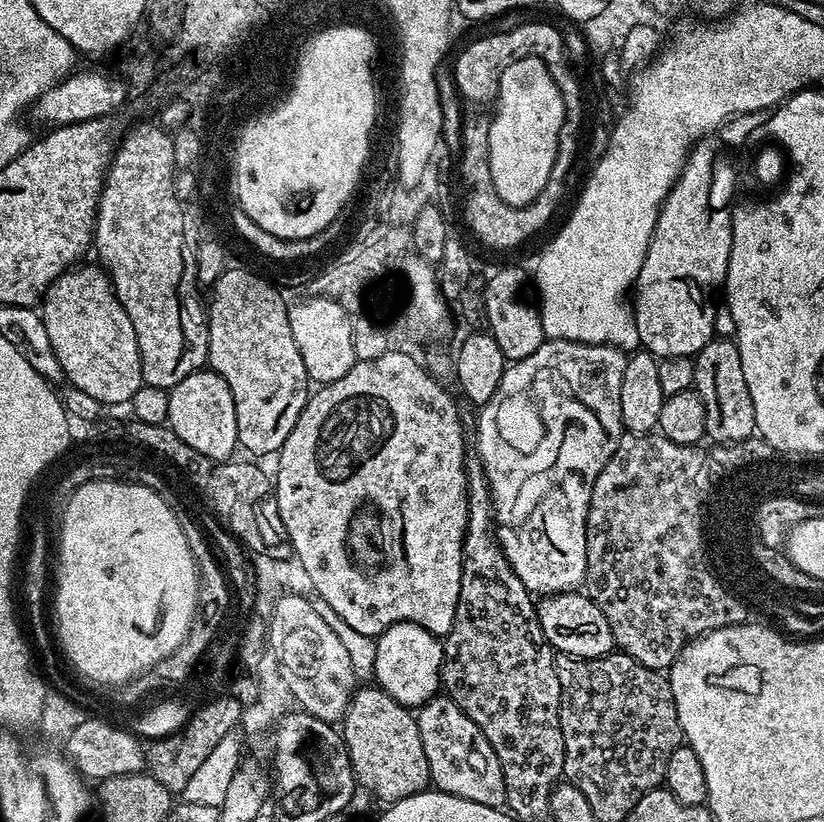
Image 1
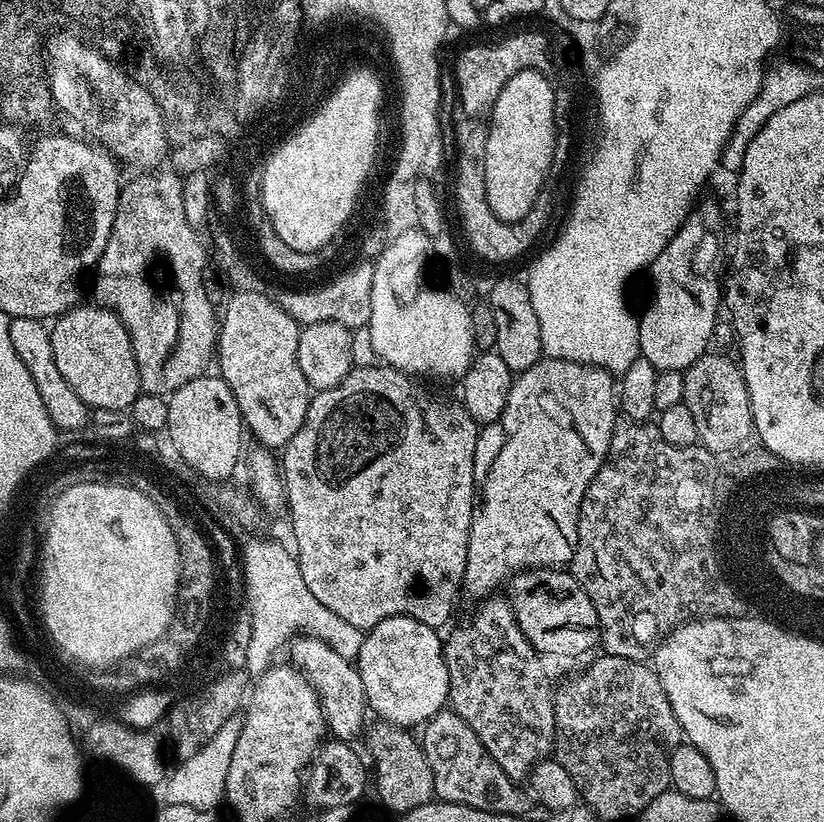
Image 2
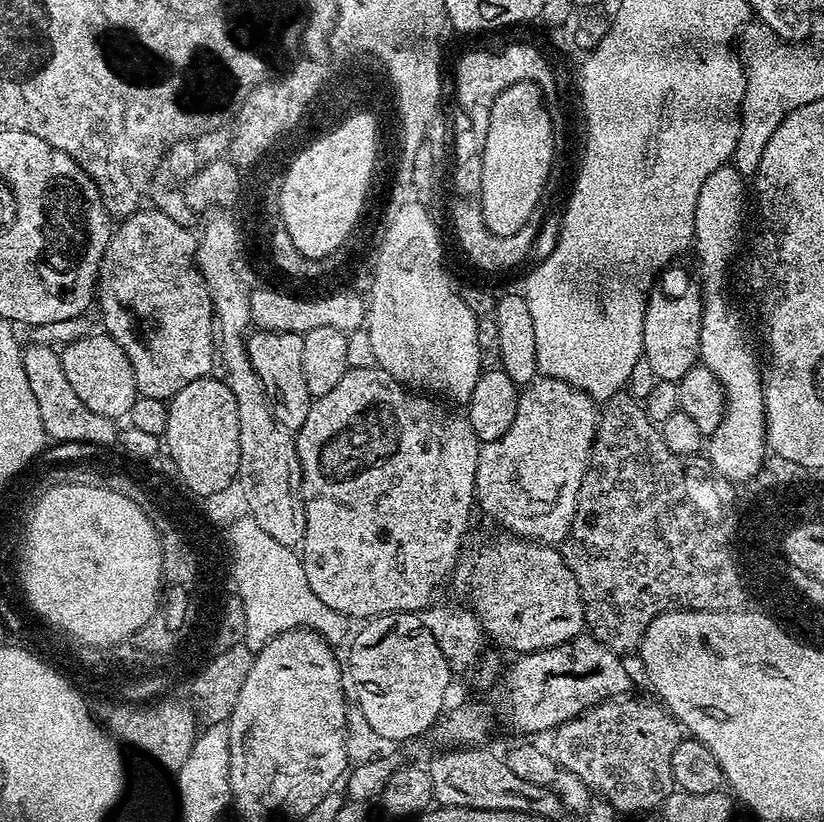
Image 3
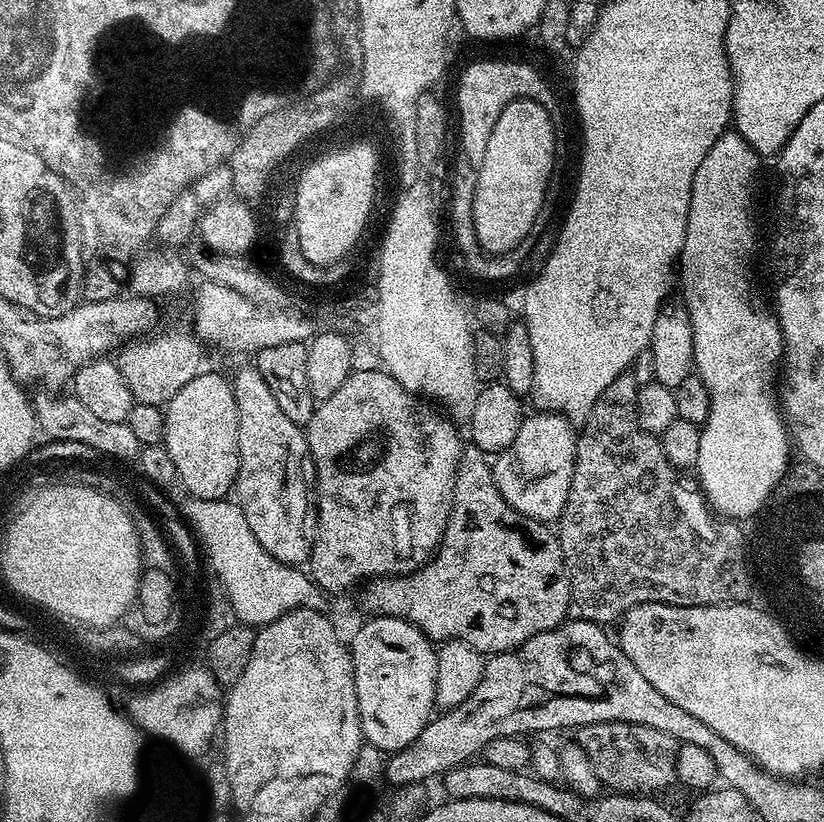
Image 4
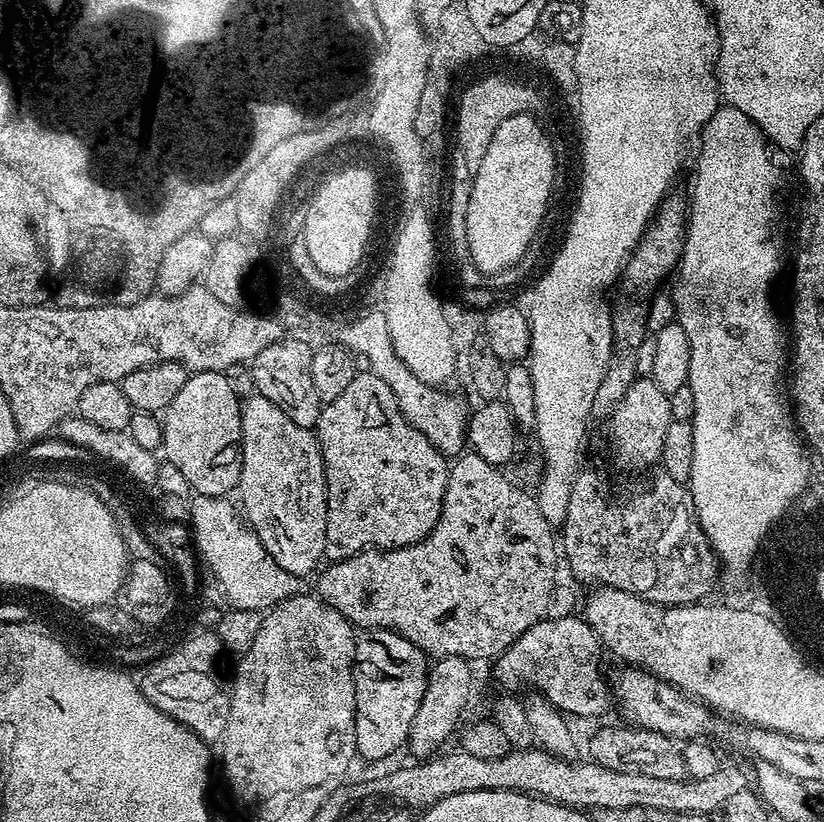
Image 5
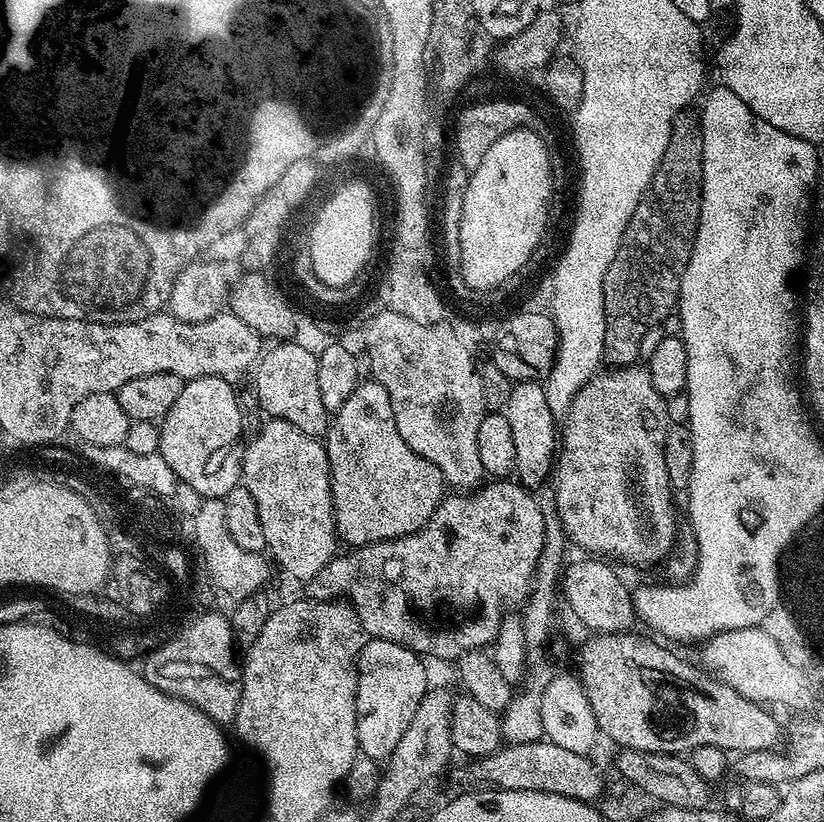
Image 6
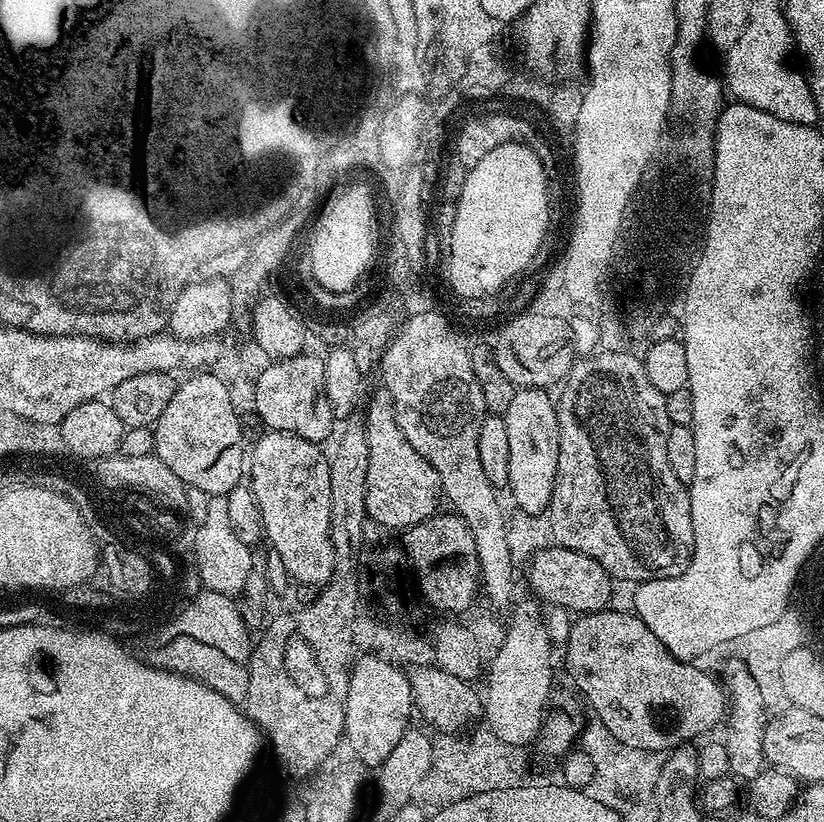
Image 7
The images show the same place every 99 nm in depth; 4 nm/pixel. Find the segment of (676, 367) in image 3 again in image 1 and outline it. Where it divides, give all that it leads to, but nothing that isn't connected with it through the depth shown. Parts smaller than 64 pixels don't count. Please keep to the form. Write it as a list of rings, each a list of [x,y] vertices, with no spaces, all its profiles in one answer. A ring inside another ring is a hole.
[[[708,142],[697,143],[688,153],[684,169],[680,171],[676,185],[672,187],[660,210],[654,234],[650,238],[650,246],[646,250],[646,258],[642,262],[642,270],[638,270],[634,281],[634,299],[631,305],[636,316],[640,348],[657,358],[695,357],[702,350],[702,346],[706,346],[706,342],[710,342],[717,335],[716,296],[718,300],[718,289],[723,285],[728,269],[732,245],[732,217],[728,214],[715,216],[712,213],[712,204],[708,201],[712,196],[712,163],[715,160],[716,152]]]

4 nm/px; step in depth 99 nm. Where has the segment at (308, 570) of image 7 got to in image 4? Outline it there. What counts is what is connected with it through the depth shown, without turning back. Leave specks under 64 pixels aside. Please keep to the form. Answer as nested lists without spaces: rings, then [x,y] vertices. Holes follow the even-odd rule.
[[[248,362],[242,365],[233,376],[230,376],[230,383],[238,406],[240,465],[236,475],[235,499],[246,522],[250,522],[254,538],[262,542],[262,546],[270,555],[281,560],[283,564],[307,565],[316,537],[316,467],[312,461],[305,429],[290,418],[286,418],[286,410],[278,406],[274,390],[266,386],[266,378],[262,378],[255,363]]]

